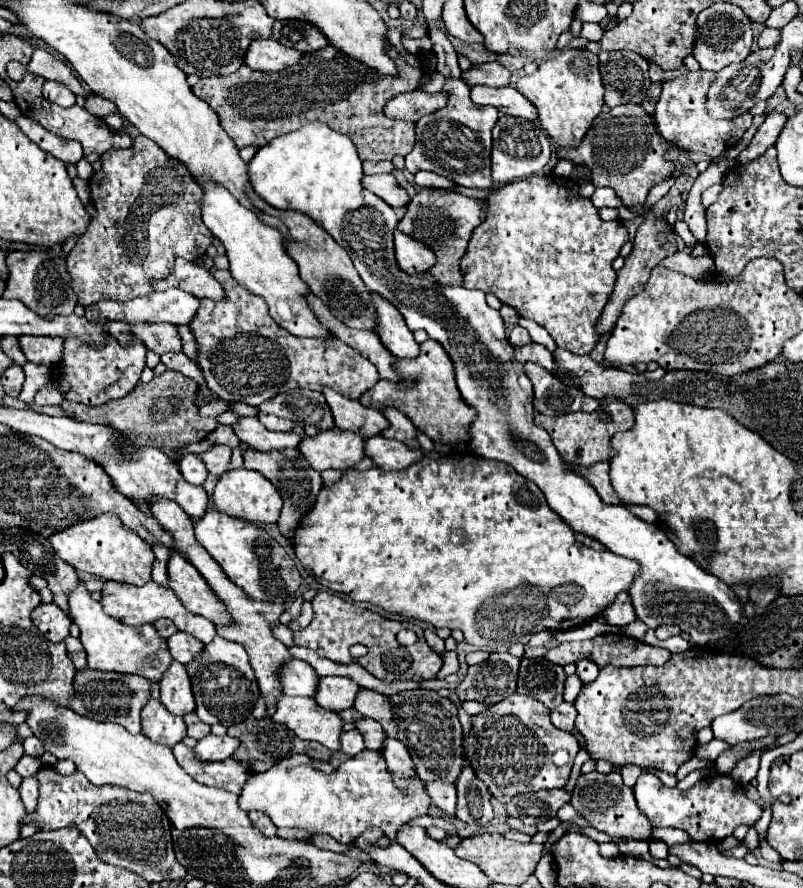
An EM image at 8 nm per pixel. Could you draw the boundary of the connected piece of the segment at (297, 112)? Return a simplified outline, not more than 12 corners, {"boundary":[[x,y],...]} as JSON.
{"boundary":[[334,46],[274,74],[242,64],[192,92],[238,148],[318,120],[360,160],[412,150],[382,106],[424,70],[380,78]]}

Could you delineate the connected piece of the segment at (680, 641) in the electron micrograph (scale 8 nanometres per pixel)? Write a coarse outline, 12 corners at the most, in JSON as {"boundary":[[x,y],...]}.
{"boundary":[[646,632],[646,644],[666,648],[671,653],[682,653],[690,648],[690,643],[680,635],[667,640],[654,638]]}

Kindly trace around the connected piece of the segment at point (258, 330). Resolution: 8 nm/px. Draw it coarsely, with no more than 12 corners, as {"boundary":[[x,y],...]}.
{"boundary":[[228,270],[190,328],[206,386],[260,406],[378,370],[338,338],[292,336]]}

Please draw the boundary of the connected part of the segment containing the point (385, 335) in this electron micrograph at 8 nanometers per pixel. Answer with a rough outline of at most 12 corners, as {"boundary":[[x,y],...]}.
{"boundary":[[378,294],[376,334],[396,358],[416,358],[420,346],[402,314]]}

